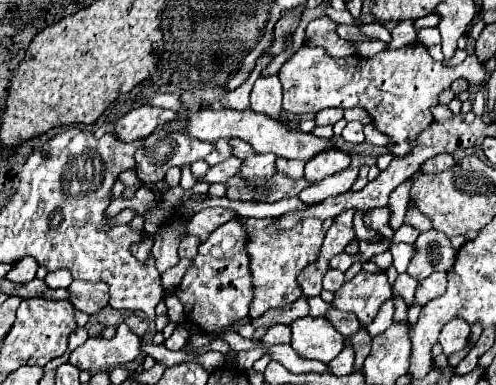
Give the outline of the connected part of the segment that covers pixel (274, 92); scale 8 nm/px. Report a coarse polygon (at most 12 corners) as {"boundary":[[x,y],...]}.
{"boundary":[[276,74],[260,76],[250,106],[282,120],[282,86]]}

